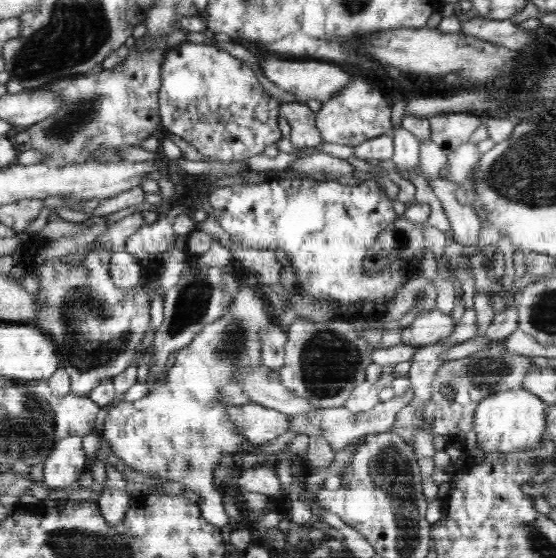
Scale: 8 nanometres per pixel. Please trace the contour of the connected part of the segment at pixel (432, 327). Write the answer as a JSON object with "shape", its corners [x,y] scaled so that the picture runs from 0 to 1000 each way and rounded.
{"shape":[[[779,552],[755,563],[734,588],[725,590],[721,615],[750,624],[786,616],[797,606],[804,609],[822,582],[808,557]]]}

